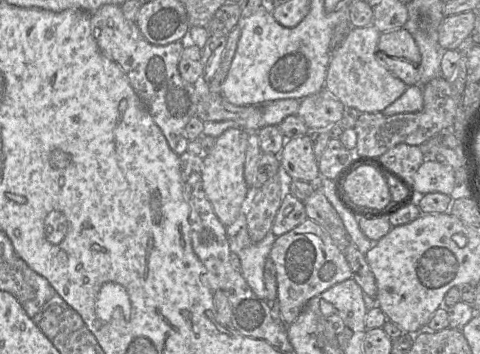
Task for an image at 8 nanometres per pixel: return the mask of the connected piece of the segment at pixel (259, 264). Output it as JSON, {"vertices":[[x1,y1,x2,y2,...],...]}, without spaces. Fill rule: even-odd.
{"vertices":[[244,212,226,230,230,250,240,259,241,274,253,292,265,300,264,266,277,236,270,231,261,241,252,241]]}

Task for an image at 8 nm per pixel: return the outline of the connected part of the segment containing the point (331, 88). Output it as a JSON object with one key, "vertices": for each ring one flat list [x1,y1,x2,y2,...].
{"vertices":[[373,25,351,27,341,44,331,53,324,89,345,108,357,109,361,113,382,112,407,88,377,59,376,48,380,34]]}

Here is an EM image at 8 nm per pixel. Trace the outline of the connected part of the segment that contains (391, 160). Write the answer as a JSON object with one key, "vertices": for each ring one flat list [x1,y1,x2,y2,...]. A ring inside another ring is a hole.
{"vertices":[[400,143,378,157,389,169,413,183,414,174,425,160,420,146]]}

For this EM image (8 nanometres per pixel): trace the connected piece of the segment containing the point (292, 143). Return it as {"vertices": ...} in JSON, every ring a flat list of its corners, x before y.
{"vertices":[[309,134,287,139,278,156,281,167,289,179,308,183,316,183,320,179]]}

